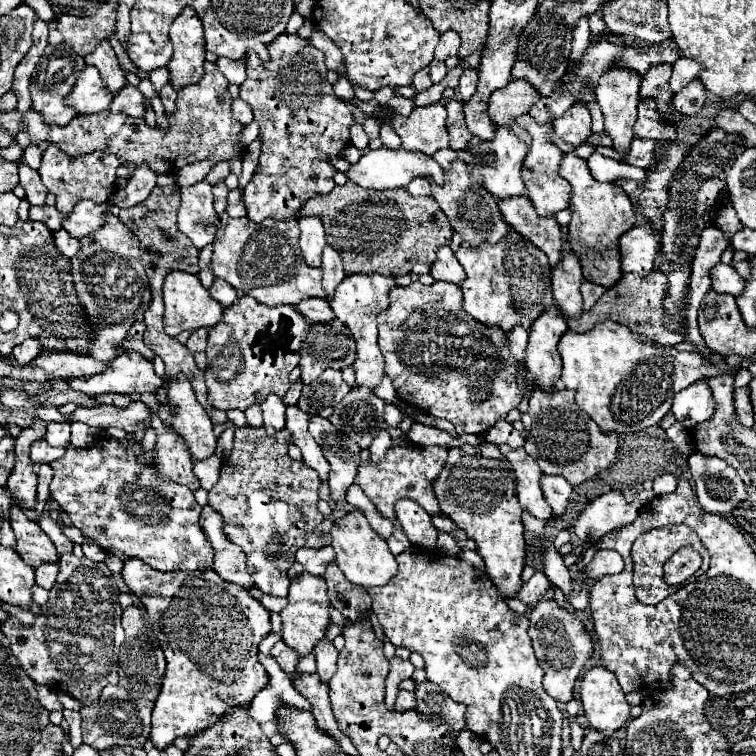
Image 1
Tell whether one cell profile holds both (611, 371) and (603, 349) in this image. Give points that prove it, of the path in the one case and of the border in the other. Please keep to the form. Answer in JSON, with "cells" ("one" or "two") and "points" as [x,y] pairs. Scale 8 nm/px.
{"cells":"one","points":[[604,361]]}

